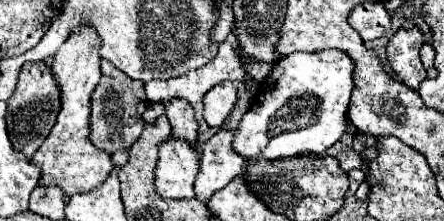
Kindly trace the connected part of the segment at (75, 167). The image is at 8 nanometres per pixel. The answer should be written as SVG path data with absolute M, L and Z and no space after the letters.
M80 25L56 51L52 71L62 91L62 109L54 129L32 157L32 163L42 169L40 185L56 185L68 197L72 197L74 193L88 193L90 189L96 189L98 185L102 185L102 181L106 181L106 177L110 177L114 169L112 155L96 149L88 139L90 95L100 81L100 43L102 41L92 25Z

